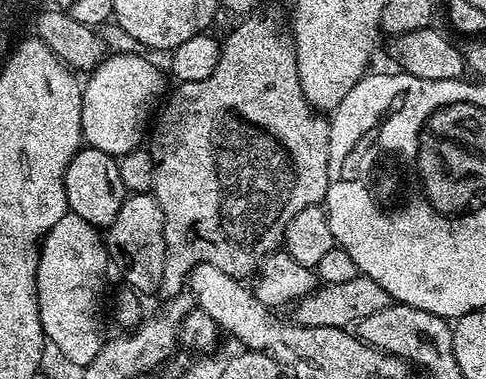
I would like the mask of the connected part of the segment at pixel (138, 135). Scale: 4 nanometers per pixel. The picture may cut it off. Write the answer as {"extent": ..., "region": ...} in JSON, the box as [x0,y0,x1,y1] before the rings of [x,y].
{"extent":[82,51,167,157],"region":[[[132,51],[110,53],[89,72],[87,79],[90,80],[85,80],[82,89],[82,138],[85,146],[115,157],[143,146],[152,116],[167,90],[167,76],[164,71],[162,76],[161,69],[142,55],[145,54]]]}

